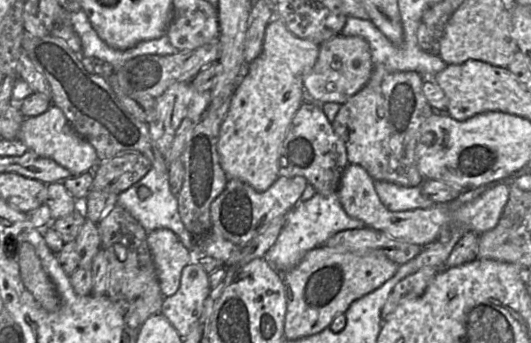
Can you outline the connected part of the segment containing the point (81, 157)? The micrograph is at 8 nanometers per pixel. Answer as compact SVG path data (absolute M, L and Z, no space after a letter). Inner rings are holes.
M54 105L39 116L25 118L17 140L21 141L29 150L65 167L74 176L93 172L100 163L94 147L76 133L63 111Z

